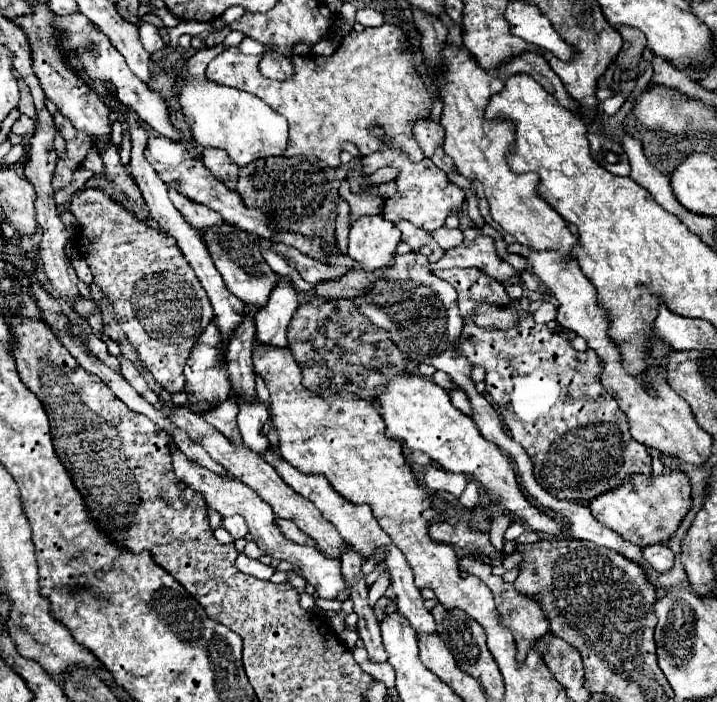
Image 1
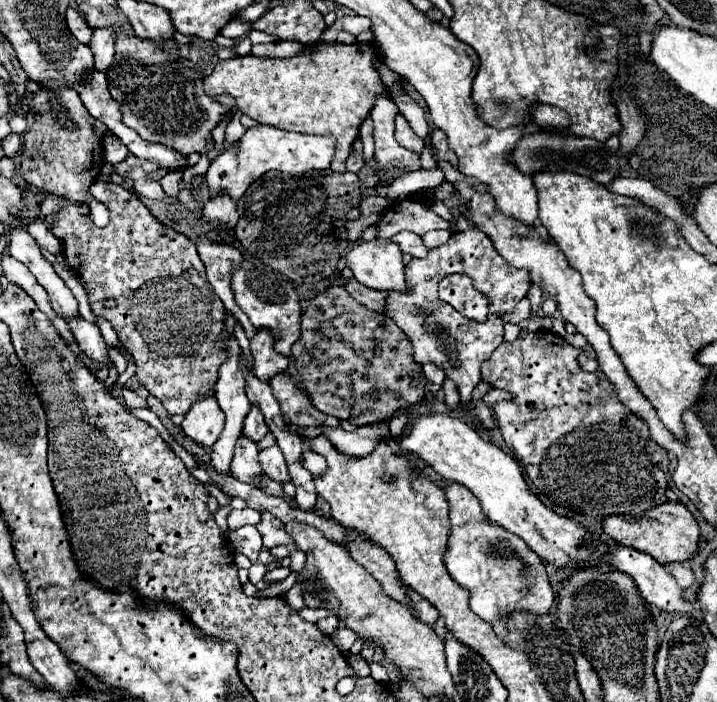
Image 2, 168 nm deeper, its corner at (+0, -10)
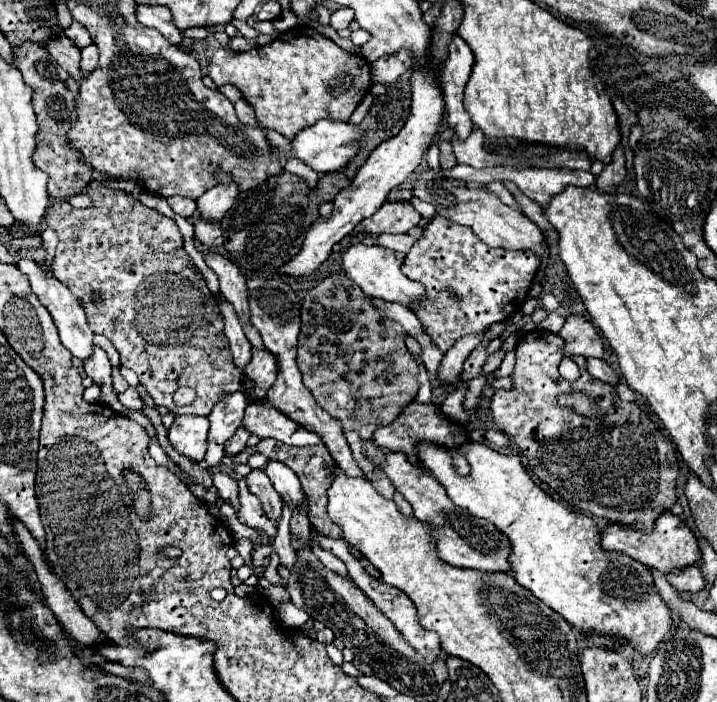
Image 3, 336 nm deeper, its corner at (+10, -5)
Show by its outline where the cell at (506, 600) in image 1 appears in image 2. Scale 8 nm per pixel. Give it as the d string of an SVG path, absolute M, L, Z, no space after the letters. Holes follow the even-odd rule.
M450 483L444 493L450 505L452 521L444 565L452 579L470 591L470 609L484 621L492 623L500 637L508 633L504 621L500 619L502 611L510 613L514 609L526 609L536 615L550 613L550 607L554 605L554 589L540 557L530 551L530 547L518 535L488 523L486 515L480 511L478 499L464 485Z

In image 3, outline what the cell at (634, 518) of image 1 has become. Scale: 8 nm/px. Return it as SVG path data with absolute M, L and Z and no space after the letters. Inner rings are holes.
M662 512L656 522L652 532L640 532L636 526L622 526L622 524L610 524L602 530L602 548L606 550L618 550L648 568L656 568L664 574L668 574L672 568L684 568L700 560L700 550L698 542L692 534L692 530L682 522L680 516L672 512Z

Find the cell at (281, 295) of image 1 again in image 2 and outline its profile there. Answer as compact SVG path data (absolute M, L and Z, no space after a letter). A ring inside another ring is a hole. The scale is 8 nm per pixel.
M260 329L254 335L254 339L250 341L250 351L254 357L252 371L260 381L270 381L274 375L284 373L288 367L288 359L274 351L272 333L266 329Z

